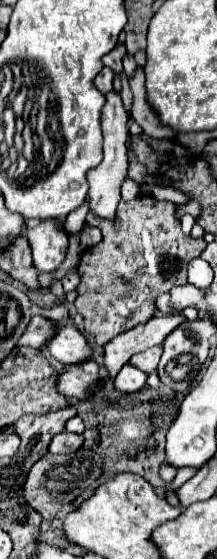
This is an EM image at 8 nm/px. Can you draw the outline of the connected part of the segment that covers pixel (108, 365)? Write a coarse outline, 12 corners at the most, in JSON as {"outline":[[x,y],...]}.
{"outline":[[183,314],[153,316],[105,344],[101,378],[165,340]]}

